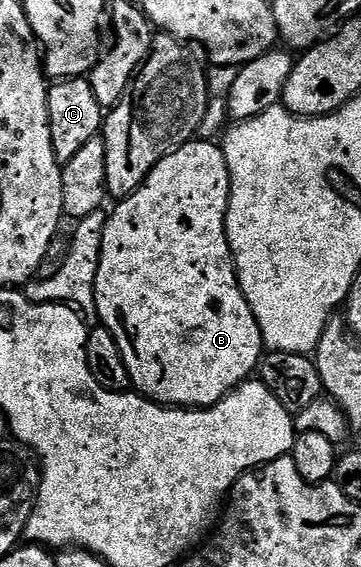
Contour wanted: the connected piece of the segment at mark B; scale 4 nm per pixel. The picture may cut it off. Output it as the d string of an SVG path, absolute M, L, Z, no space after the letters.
M184 143L178 151L172 151L141 183L141 188L133 195L116 204L117 208L109 211L109 219L103 229L103 249L99 257L99 273L95 277L95 305L100 326L106 327L115 337L119 349L123 353L123 361L131 373L133 387L140 394L162 404L178 409L200 409L213 407L224 395L240 387L250 378L249 375L258 370L266 350L259 325L255 321L255 313L251 313L251 305L241 292L237 280L237 268L233 266L233 255L229 252L229 242L225 232L225 214L229 208L229 170L225 160L225 152L213 143Z

